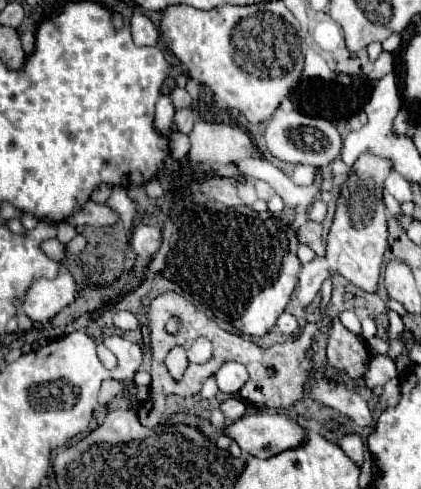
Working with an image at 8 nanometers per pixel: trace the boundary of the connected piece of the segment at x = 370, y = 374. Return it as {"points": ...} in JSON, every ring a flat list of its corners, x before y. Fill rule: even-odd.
{"points":[[374,355,370,365,368,365,368,371,364,375,364,381,366,385,384,385,388,379,396,377,396,365,392,359,388,359,386,355]]}

